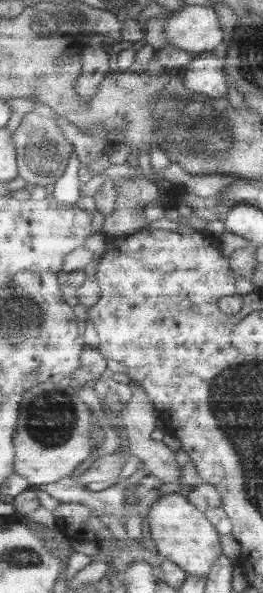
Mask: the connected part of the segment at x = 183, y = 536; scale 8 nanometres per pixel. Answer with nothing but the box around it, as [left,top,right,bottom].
[148,493,222,577]

